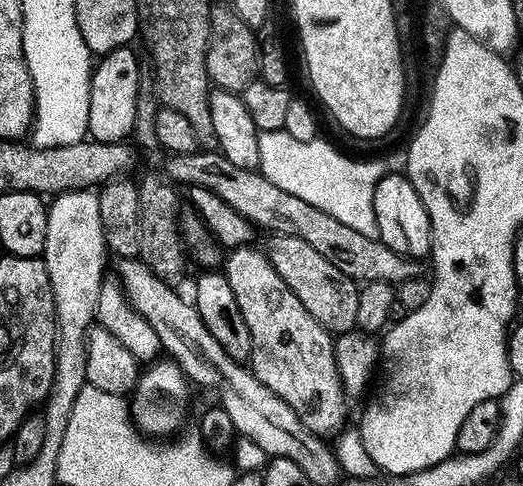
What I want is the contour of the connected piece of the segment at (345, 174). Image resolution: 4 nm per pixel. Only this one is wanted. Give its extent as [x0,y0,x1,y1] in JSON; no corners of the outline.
[257,128,387,238]

